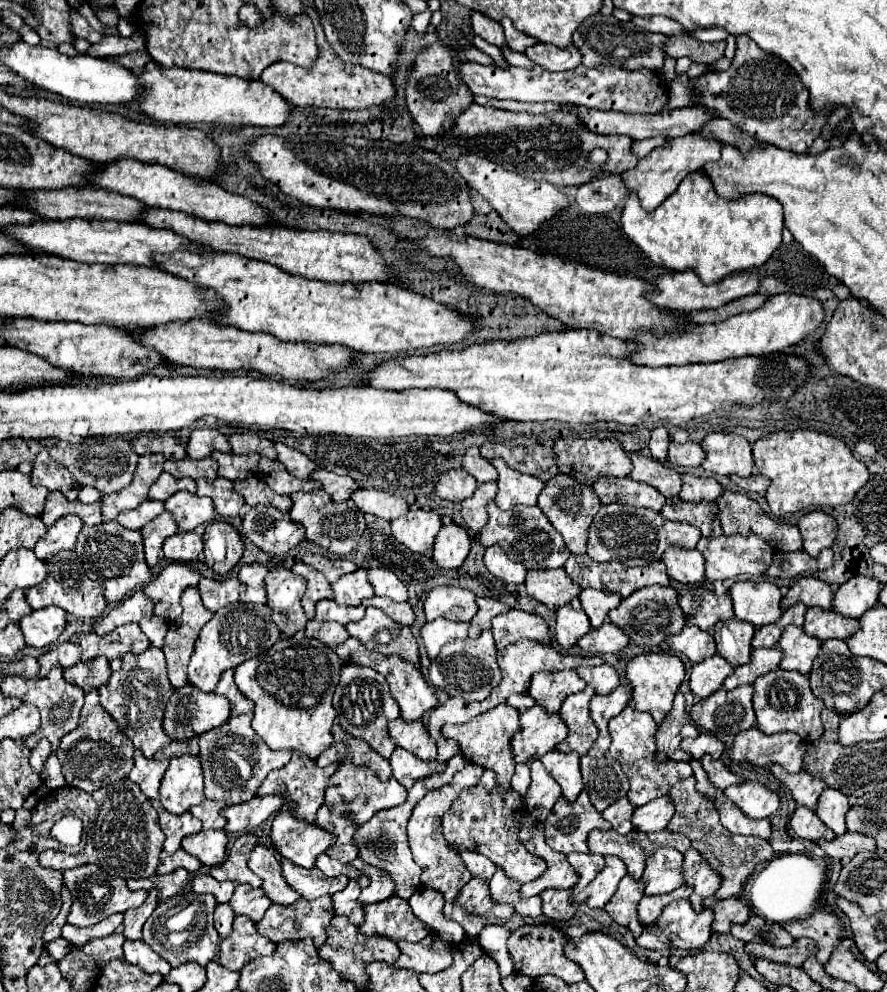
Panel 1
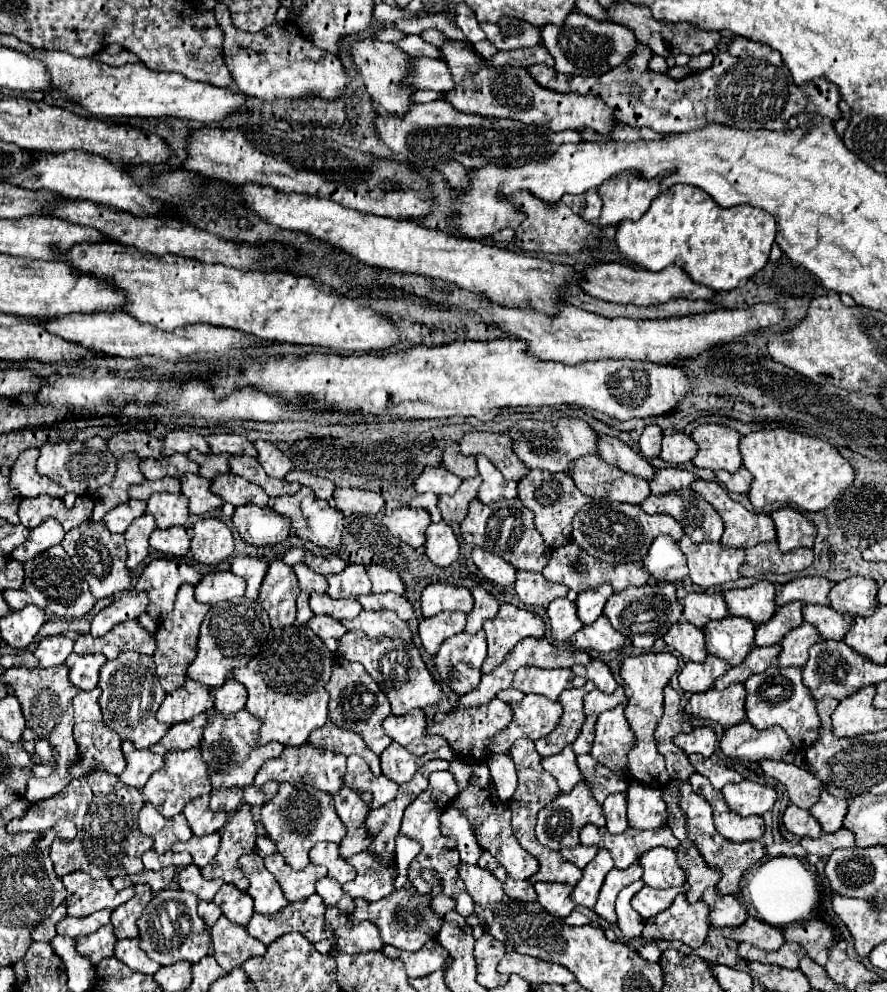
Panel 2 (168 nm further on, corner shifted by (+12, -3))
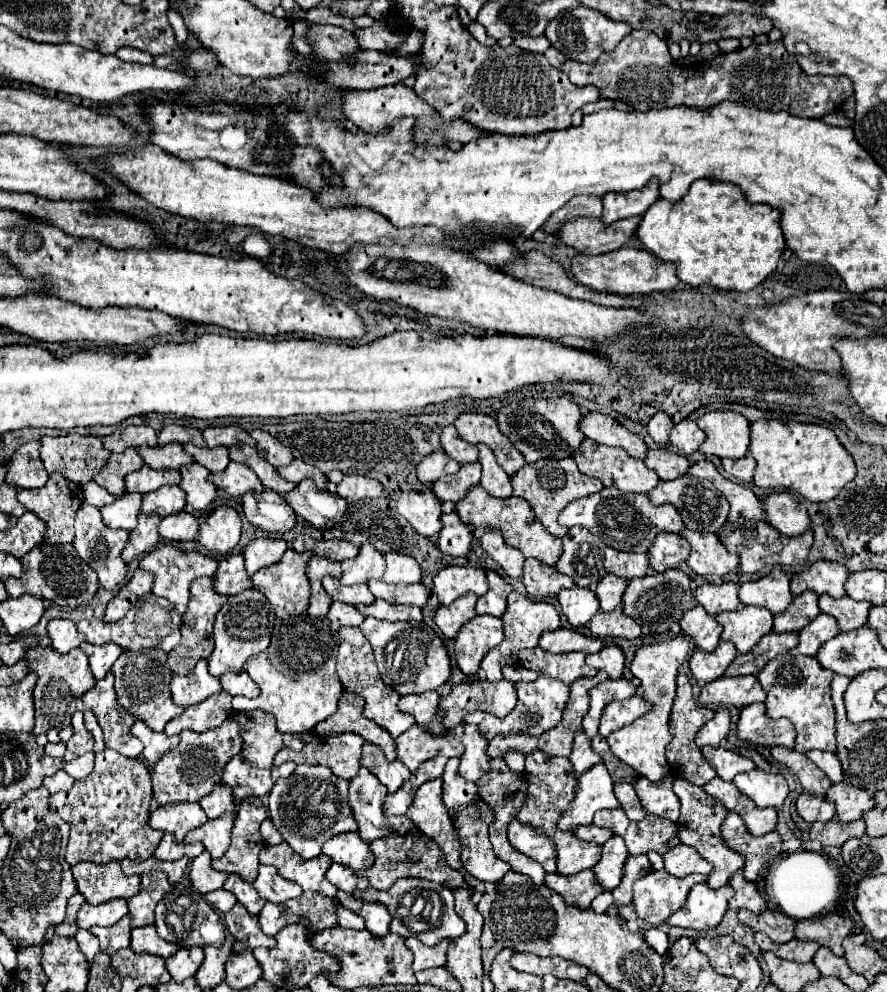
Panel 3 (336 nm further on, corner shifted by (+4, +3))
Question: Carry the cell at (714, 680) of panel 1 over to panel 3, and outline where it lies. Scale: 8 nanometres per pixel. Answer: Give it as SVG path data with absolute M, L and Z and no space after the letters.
M720 641L716 651L706 653L702 649L696 649L690 657L690 671L694 675L694 679L698 681L698 685L706 685L718 677L724 675L726 667L734 661L736 657L736 647L730 641Z

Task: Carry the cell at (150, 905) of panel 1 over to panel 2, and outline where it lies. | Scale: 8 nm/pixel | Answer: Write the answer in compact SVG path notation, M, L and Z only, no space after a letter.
M136 885L136 895L122 907L112 911L112 925L114 925L114 935L118 939L134 939L138 937L136 929L136 919L142 915L144 907L152 899L152 891L146 885Z

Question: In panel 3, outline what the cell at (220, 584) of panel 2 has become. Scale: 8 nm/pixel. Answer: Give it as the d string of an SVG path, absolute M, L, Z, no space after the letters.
M234 553L226 555L218 563L218 571L214 577L214 589L222 595L238 595L246 589L250 589L250 577L244 569L244 555Z

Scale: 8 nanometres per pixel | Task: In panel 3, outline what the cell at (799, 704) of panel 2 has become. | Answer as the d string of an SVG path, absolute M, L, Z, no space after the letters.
M780 655L774 661L768 661L766 667L758 673L762 687L768 691L766 713L772 719L788 717L798 733L794 749L806 753L810 749L836 753L836 727L834 727L834 705L830 699L830 681L832 671L824 669L816 657L806 655Z

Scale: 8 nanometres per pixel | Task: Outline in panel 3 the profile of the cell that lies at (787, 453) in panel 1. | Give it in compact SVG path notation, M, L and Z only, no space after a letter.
M758 419L750 427L750 455L756 459L754 485L764 489L796 491L808 501L830 501L854 479L856 465L852 455L840 445L832 429L780 419Z

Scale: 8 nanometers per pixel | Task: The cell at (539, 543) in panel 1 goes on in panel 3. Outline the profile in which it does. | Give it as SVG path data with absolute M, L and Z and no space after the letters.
M474 485L468 489L466 497L456 503L456 511L462 517L464 523L472 525L474 529L486 529L486 527L496 527L502 531L504 541L508 545L514 545L524 553L524 557L534 557L546 565L554 565L562 557L562 541L560 538L550 535L544 525L536 519L534 509L526 505L526 501L518 501L518 497L508 497L508 499L496 499L486 493L482 485Z

